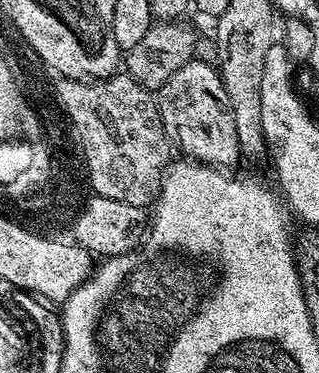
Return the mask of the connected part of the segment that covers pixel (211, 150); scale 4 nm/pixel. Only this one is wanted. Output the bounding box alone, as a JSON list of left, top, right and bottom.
[158,60,241,168]

